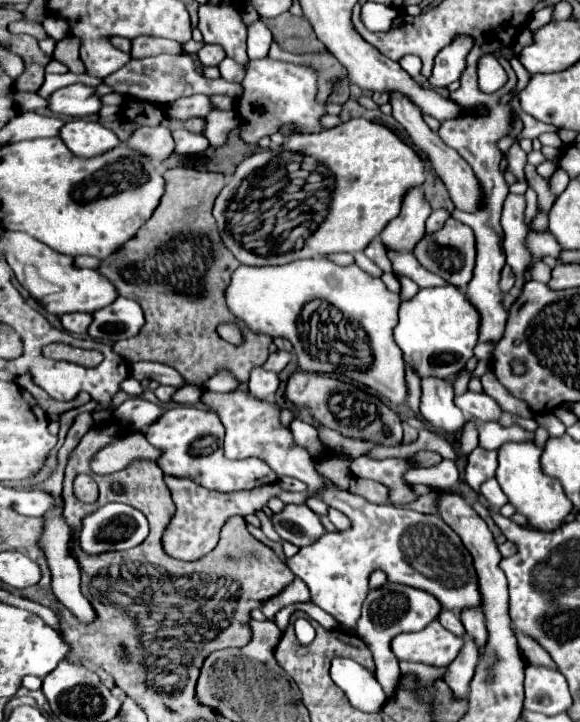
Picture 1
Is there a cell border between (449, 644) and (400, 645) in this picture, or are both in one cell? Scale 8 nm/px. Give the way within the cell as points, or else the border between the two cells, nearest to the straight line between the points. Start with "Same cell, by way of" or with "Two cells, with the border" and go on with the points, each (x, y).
Same cell, by way of (425, 639)

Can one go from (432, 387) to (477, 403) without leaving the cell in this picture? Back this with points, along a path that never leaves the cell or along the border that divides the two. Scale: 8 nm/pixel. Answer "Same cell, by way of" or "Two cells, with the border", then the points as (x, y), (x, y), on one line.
Two cells, with the border (455, 397), (454, 402), (456, 403), (456, 406), (460, 408), (460, 410), (462, 410), (462, 412), (465, 414), (465, 417), (468, 418)

